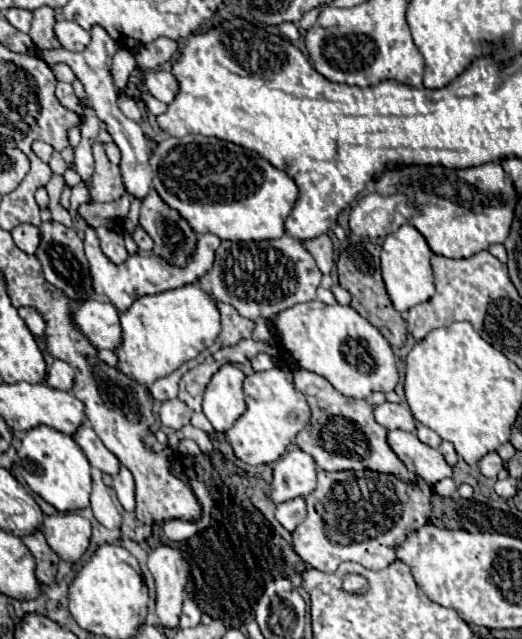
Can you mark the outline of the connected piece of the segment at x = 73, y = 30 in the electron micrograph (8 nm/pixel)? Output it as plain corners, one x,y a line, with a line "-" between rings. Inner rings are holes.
56,22
54,34
60,40
60,44
66,50
72,50
72,52
84,50
88,46
88,42
90,42
90,32
86,32
76,22

